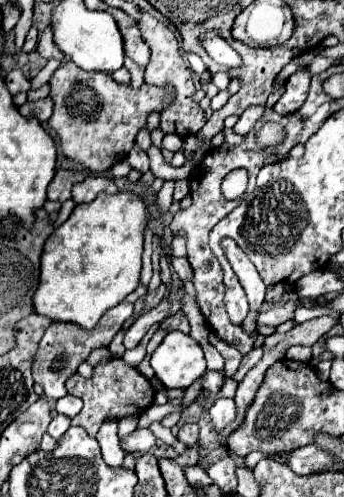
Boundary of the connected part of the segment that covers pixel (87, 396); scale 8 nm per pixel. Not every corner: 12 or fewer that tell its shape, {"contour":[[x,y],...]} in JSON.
{"contour":[[115,357],[67,389],[83,401],[71,425],[91,437],[105,419],[143,415],[155,391]]}

